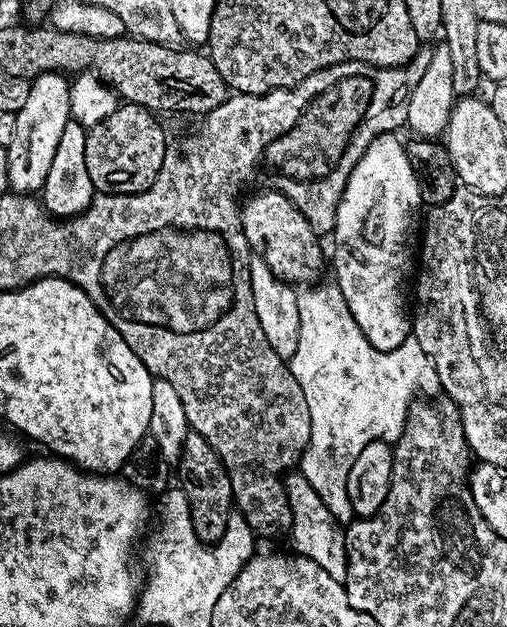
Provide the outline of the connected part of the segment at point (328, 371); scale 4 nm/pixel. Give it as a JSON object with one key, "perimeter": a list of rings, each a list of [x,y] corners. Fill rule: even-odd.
{"perimeter":[[[314,283],[295,296],[299,314],[299,346],[295,346],[295,354],[288,357],[287,363],[291,374],[295,374],[295,382],[299,382],[303,390],[303,398],[307,398],[307,410],[311,414],[311,438],[301,455],[299,471],[306,476],[327,510],[336,513],[337,504],[346,503],[347,474],[355,458],[359,458],[373,440],[395,442],[401,437],[409,409],[415,403],[413,395],[420,388],[434,387],[435,375],[431,360],[423,354],[423,346],[415,339],[404,340],[390,352],[375,350],[375,346],[367,342],[363,330],[359,330],[337,283],[321,283]]]}

